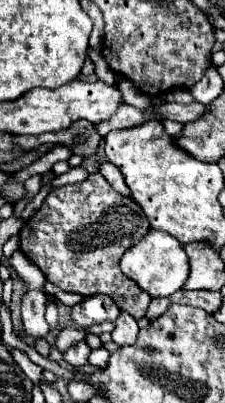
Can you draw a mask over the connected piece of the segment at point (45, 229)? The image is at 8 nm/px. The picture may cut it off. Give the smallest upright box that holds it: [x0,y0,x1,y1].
[19,172,151,320]

